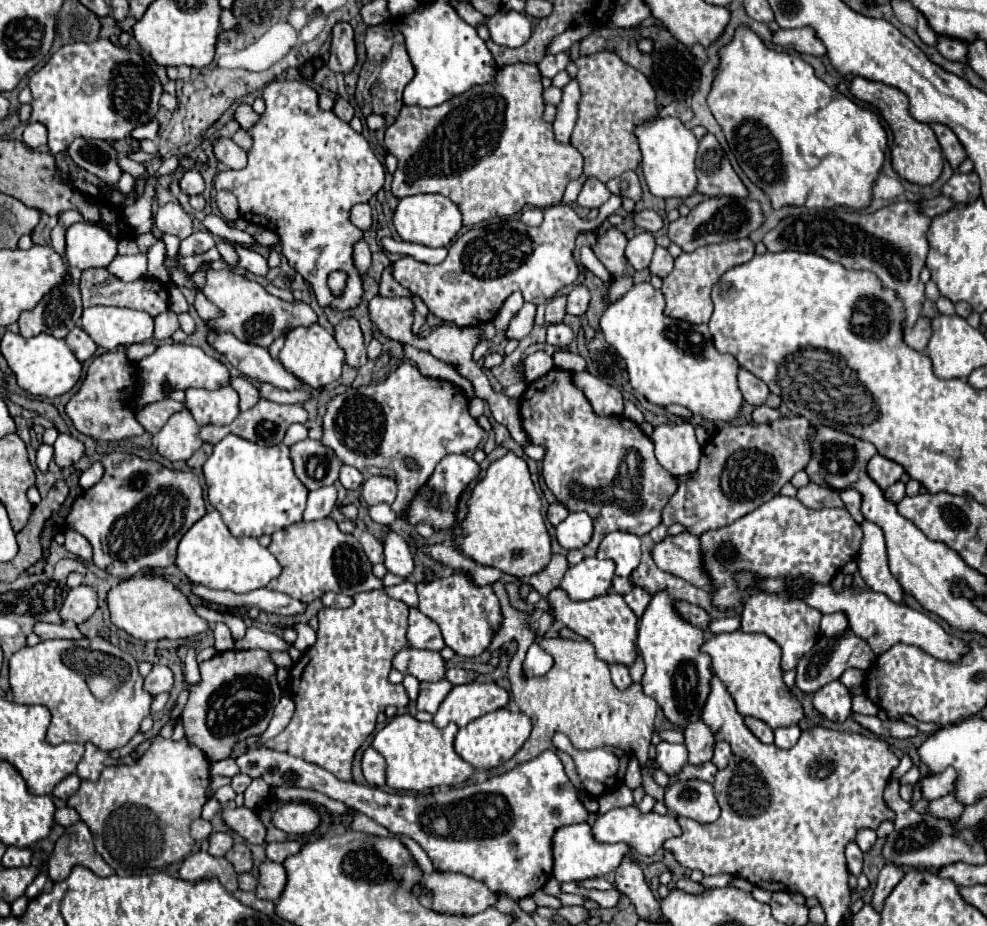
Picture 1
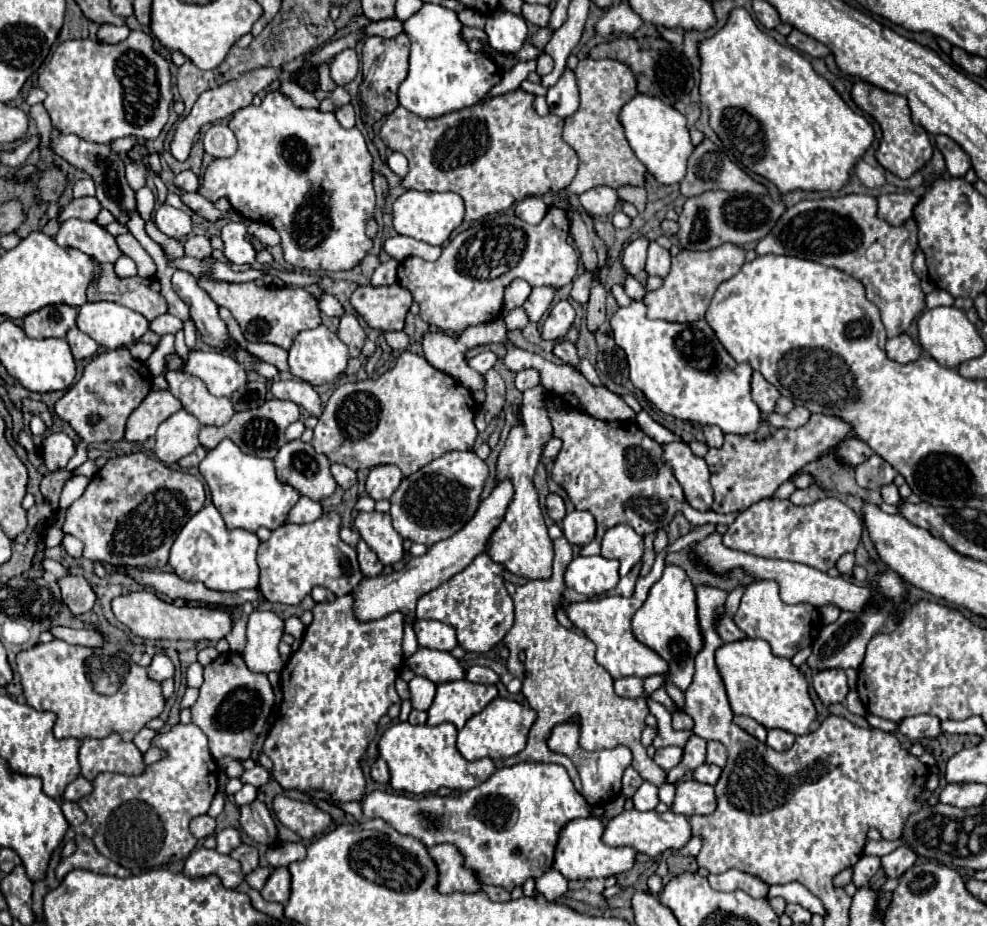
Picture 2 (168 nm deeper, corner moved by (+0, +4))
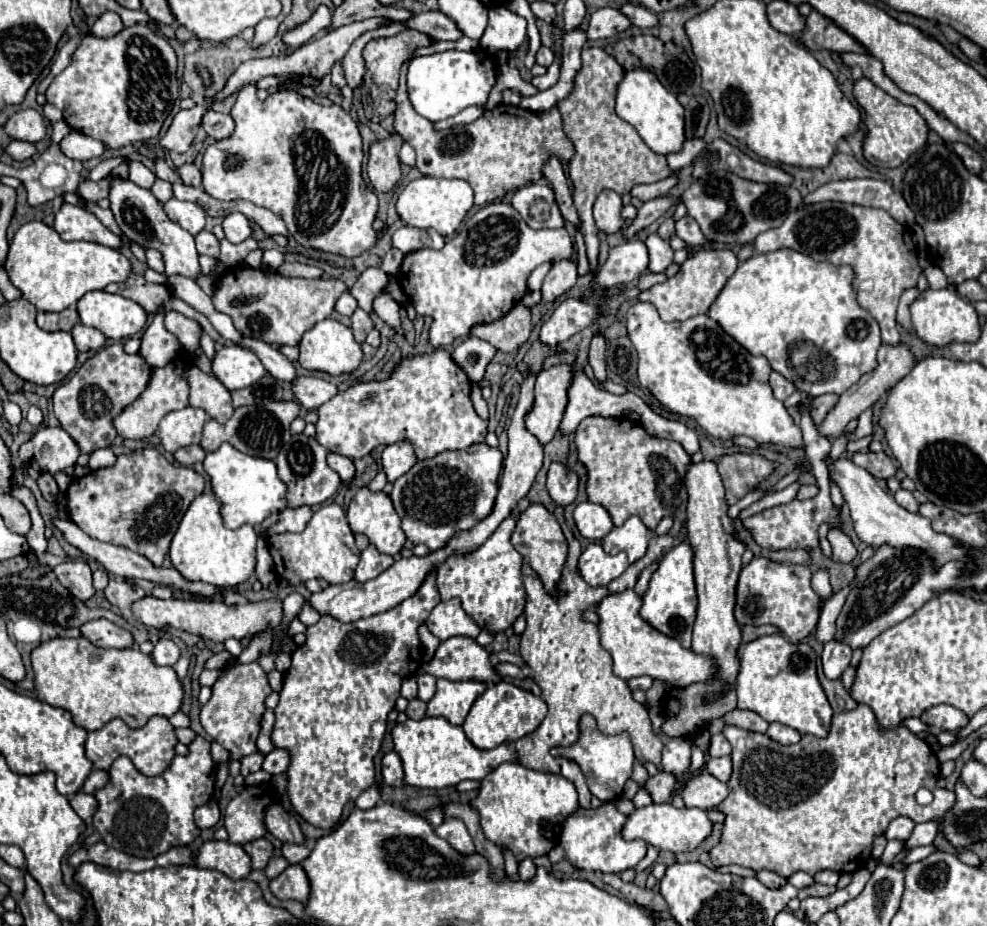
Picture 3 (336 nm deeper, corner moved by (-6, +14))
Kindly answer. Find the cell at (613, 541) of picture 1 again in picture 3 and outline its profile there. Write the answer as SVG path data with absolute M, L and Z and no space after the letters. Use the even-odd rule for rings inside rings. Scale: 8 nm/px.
M630 516L620 528L614 528L602 540L602 548L608 554L618 554L624 550L628 554L628 562L632 564L646 554L650 538L652 538L652 530L648 530L638 516Z

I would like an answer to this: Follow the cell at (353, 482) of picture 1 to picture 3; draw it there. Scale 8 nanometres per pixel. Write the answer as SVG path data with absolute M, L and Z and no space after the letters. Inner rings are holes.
M330 452L330 454L328 454L328 466L330 466L332 470L336 470L344 482L350 482L350 480L354 478L354 474L356 474L354 462L352 462L350 458L342 456L342 454L332 454L332 452Z

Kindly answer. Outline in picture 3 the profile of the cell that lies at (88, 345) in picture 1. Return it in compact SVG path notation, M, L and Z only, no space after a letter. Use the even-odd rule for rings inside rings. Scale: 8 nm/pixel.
M80 322L72 328L72 338L74 338L74 344L76 344L78 352L100 350L106 344L106 336L100 330L90 328L90 326L84 326Z

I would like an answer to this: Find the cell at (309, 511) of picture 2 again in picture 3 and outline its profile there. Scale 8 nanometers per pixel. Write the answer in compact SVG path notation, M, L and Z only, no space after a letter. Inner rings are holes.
M296 506L296 508L284 508L280 512L278 522L268 530L268 536L280 534L280 532L302 532L312 518L312 508L310 506Z

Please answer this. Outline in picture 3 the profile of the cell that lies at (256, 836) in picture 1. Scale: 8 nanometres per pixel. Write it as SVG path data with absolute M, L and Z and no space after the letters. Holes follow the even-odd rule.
M270 804L264 810L264 824L266 824L268 832L274 834L282 842L294 842L294 844L306 842L296 818L290 812L286 812L280 804Z

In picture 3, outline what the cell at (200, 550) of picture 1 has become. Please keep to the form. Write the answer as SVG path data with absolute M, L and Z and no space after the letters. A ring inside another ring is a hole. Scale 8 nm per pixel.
M200 494L184 514L172 544L170 544L170 560L174 568L190 580L202 580L220 588L234 588L246 582L256 568L256 530L246 524L238 530L230 530L224 526L220 504L214 494Z

